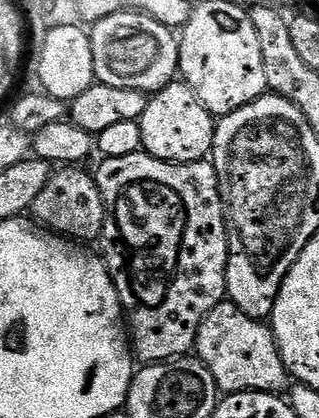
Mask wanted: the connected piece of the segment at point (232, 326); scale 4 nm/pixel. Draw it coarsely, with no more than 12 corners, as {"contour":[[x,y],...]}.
{"contour":[[220,304],[196,353],[223,394],[278,393],[273,328]]}

